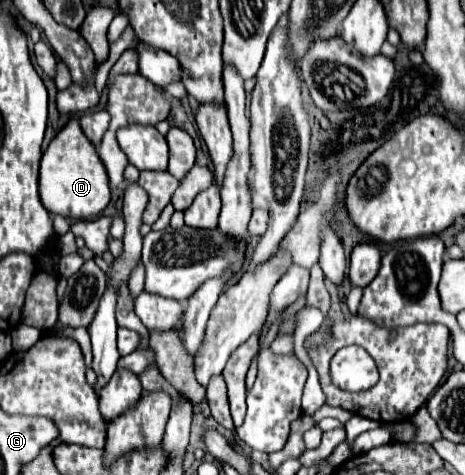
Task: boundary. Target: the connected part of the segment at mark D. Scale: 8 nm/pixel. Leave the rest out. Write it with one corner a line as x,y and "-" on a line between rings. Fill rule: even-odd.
73,118
53,138
41,158
39,174
39,198
51,214
59,214
69,220
97,218
109,204
109,178
103,162
97,156
95,146
83,138
79,122

